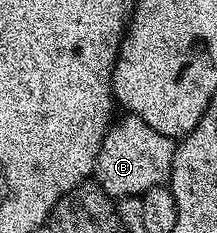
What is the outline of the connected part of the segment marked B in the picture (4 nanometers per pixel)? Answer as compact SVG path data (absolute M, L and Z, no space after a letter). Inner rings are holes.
M126 114L109 128L99 147L93 172L99 187L114 200L142 196L154 185L165 184L172 174L176 144L173 137L160 134L142 118Z

